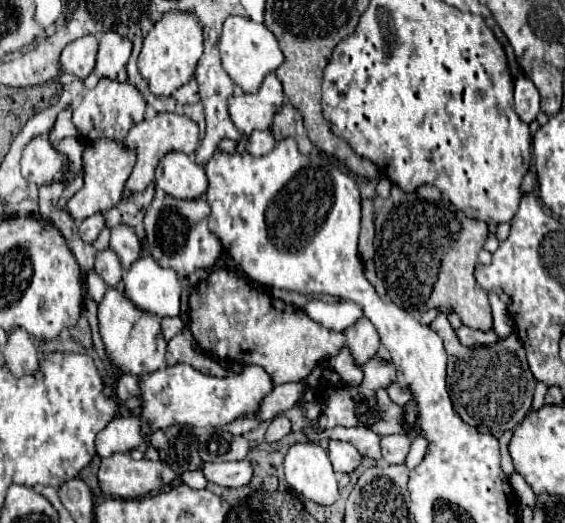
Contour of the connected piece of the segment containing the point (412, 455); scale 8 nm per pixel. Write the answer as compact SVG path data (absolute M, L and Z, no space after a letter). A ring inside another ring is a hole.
M423 436L415 438L415 440L413 440L413 444L411 444L411 450L409 450L409 454L407 454L405 464L407 464L409 468L419 466L419 462L427 456L427 446L429 446L429 442L427 442Z

